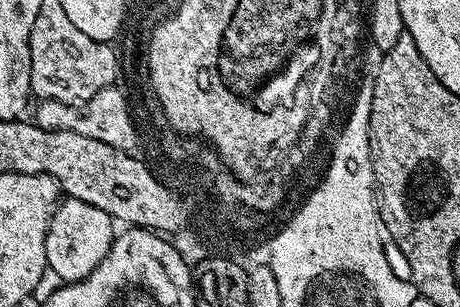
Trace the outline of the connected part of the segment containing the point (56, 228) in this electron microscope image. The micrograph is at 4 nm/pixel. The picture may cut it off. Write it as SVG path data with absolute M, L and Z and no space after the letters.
M64 198L51 215L45 237L45 257L50 274L55 274L64 284L89 277L89 273L101 265L105 253L109 253L116 234L117 223L109 217L109 213L97 209L97 205L85 205L85 201Z

